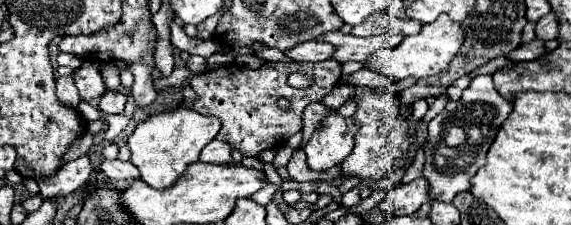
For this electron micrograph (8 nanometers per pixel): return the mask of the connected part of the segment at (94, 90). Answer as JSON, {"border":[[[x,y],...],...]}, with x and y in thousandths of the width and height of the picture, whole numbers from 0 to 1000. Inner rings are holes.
{"border":[[[166,276],[145,284],[145,293],[131,320],[128,356],[131,356],[131,382],[135,382],[138,418],[142,418],[142,444],[159,453],[159,444],[177,436],[177,418],[184,418],[184,373],[180,373],[180,356],[177,356],[173,293],[170,293]]]}

